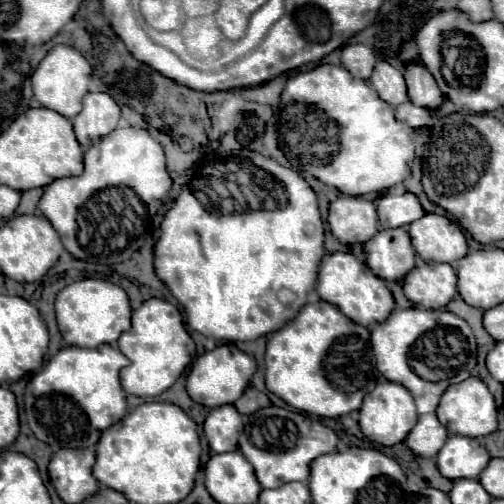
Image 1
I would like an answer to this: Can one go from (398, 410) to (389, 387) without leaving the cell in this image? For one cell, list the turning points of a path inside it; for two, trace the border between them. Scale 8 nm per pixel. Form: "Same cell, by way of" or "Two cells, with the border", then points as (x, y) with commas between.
Same cell, by way of (394, 408)

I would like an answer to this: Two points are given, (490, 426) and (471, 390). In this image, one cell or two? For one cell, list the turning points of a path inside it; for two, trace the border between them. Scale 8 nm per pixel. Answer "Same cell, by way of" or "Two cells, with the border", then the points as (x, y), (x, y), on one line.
Same cell, by way of (487, 396)

